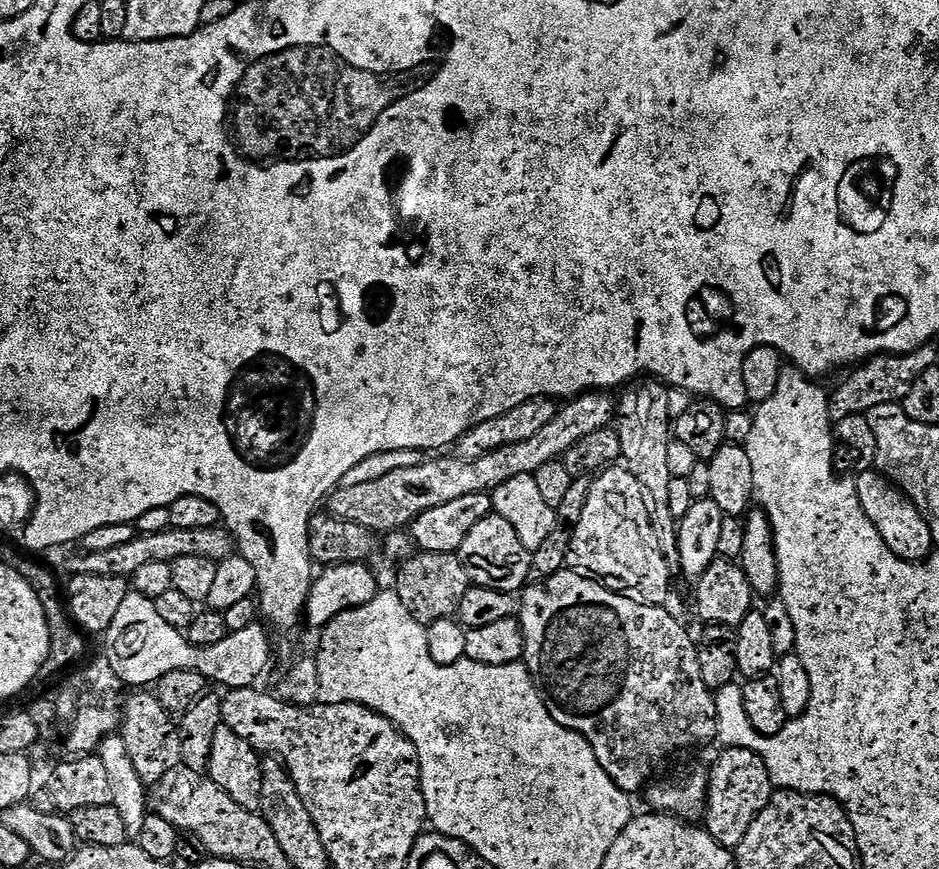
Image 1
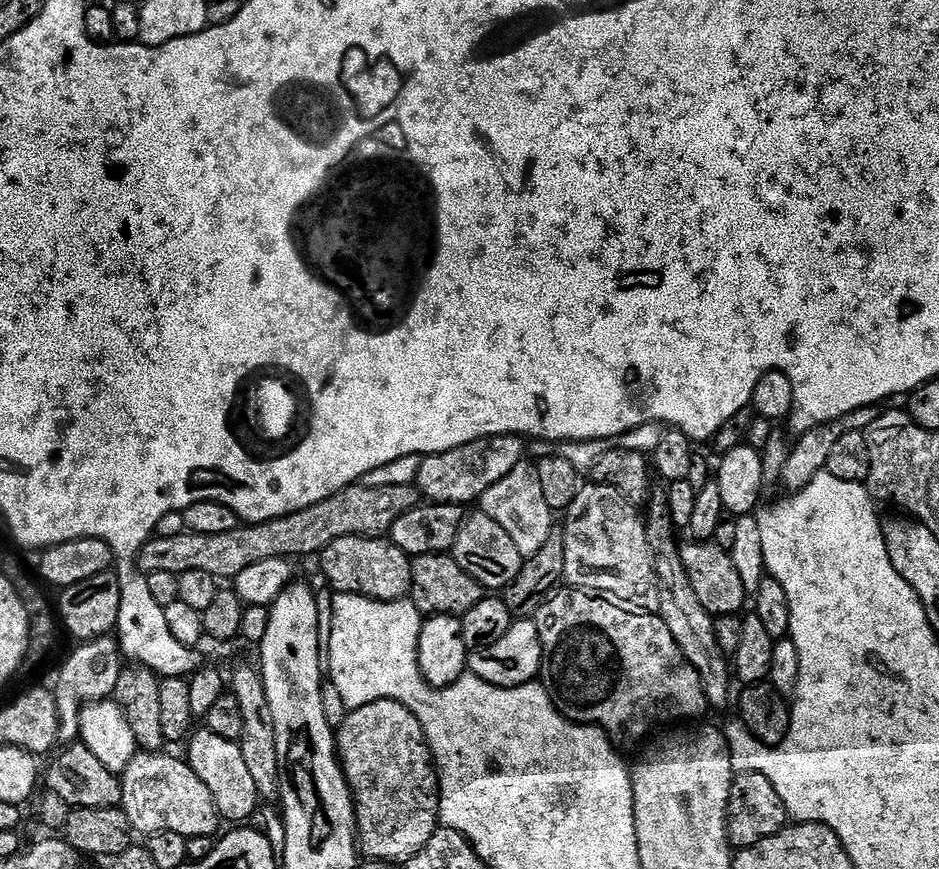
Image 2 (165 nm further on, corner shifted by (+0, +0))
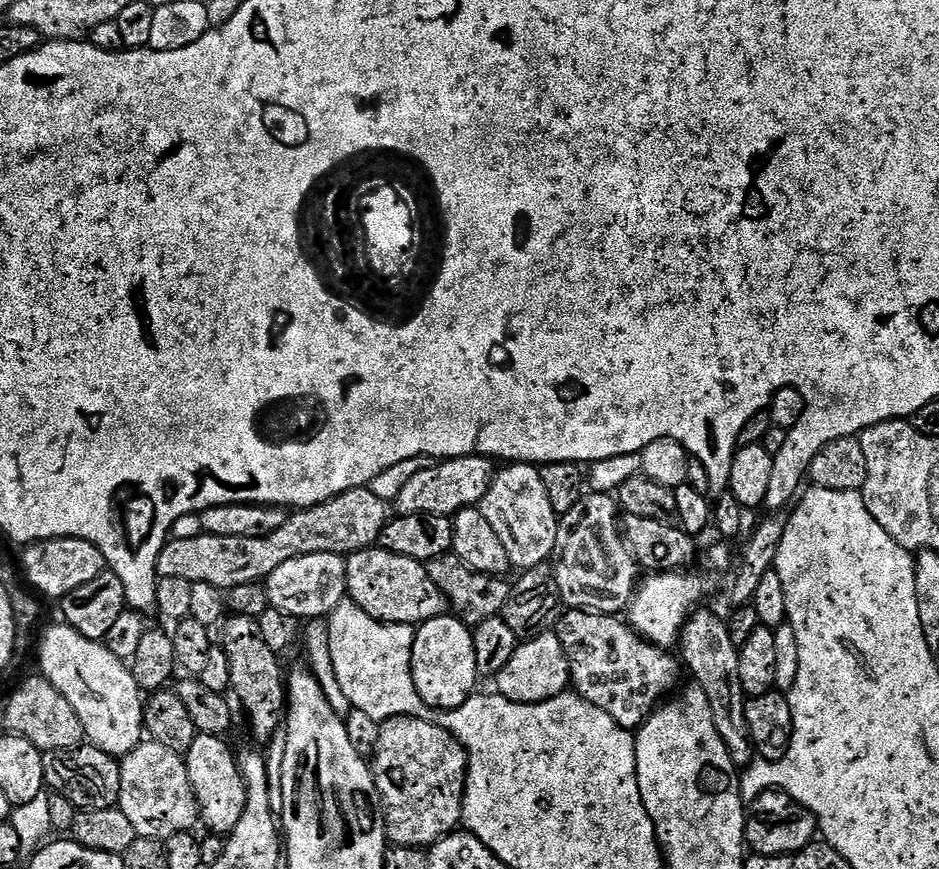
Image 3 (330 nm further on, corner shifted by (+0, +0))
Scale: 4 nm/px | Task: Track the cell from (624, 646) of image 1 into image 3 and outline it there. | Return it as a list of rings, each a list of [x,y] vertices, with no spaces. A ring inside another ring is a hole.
[[[579,610],[563,614],[564,617],[559,617],[558,635],[568,659],[570,684],[576,695],[606,710],[606,714],[625,730],[639,729],[661,701],[677,691],[680,672],[682,676],[681,661],[669,649],[659,648],[644,639],[619,615]]]

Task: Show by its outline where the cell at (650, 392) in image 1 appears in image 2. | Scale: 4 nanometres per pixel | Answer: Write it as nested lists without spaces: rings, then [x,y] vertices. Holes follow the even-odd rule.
[[[653,491],[646,501],[647,508],[648,541],[656,558],[658,606],[660,607],[658,615],[666,622],[666,630],[670,630],[670,634],[674,634],[674,642],[678,642],[678,646],[690,662],[690,666],[694,666],[694,670],[698,670],[698,674],[702,678],[702,690],[706,694],[709,705],[713,709],[724,708],[728,704],[732,684],[734,685],[733,677],[730,675],[730,660],[716,639],[714,617],[705,610],[702,602],[698,602],[698,594],[694,594],[694,586],[690,586],[690,578],[686,578],[686,568],[682,566],[680,547],[678,539],[676,540],[678,529],[671,522],[668,509],[667,491]]]

